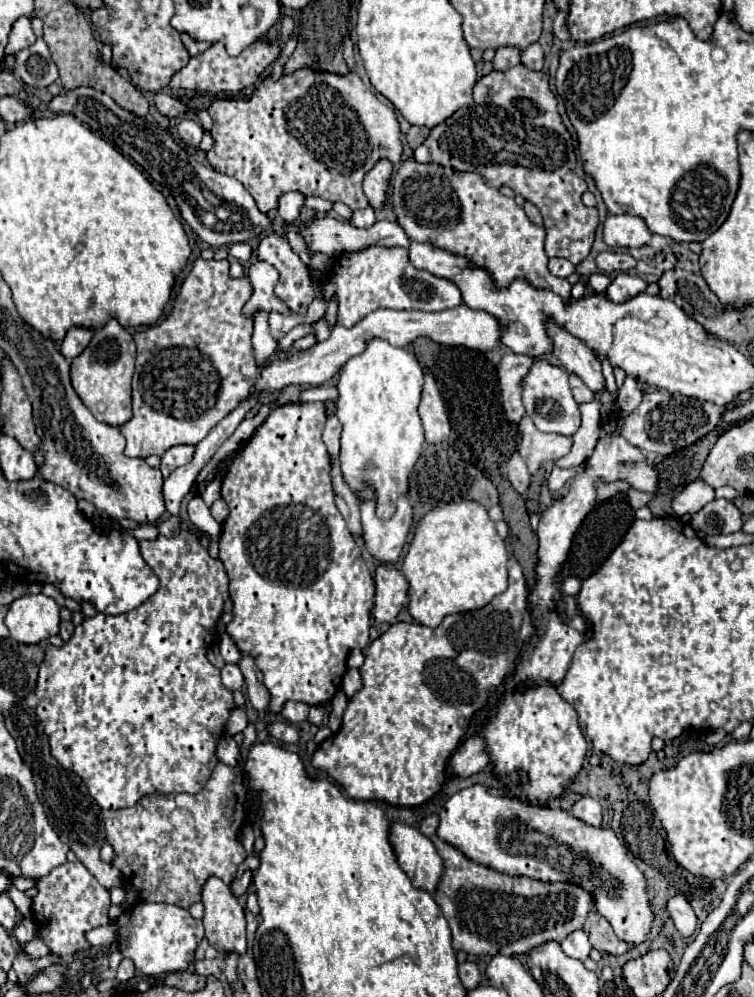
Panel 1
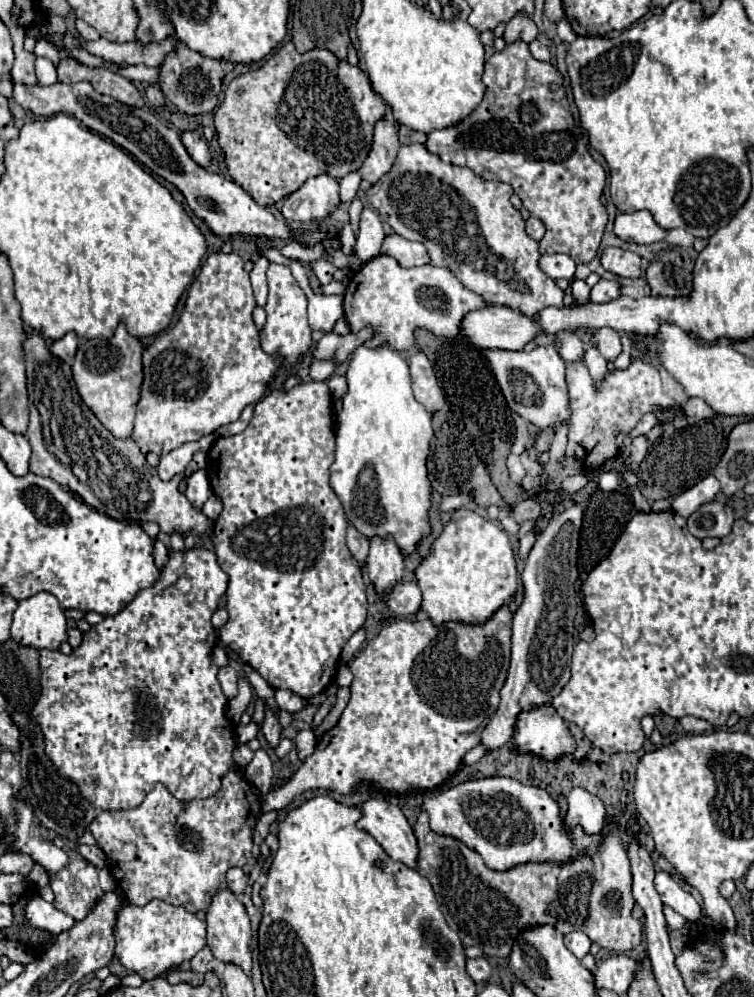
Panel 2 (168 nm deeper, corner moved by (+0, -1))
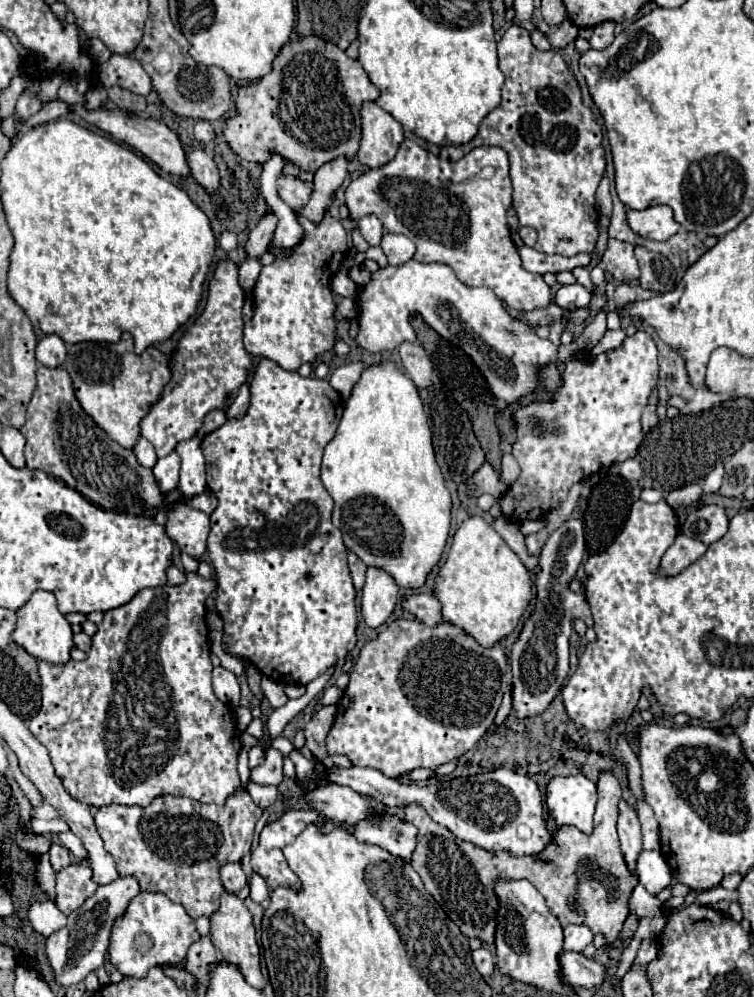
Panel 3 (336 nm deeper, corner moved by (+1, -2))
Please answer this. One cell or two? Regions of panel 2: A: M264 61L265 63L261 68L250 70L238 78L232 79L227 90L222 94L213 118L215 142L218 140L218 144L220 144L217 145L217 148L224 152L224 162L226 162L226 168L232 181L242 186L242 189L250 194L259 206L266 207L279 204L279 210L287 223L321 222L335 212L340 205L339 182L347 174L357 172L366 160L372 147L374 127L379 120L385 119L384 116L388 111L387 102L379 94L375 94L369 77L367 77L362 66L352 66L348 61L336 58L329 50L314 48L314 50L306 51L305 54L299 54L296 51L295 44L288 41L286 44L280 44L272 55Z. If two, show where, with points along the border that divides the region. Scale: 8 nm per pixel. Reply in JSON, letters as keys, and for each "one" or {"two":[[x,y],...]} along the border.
{"A":{"two":[[338,183],[328,173],[318,174],[306,179],[279,204]]}}

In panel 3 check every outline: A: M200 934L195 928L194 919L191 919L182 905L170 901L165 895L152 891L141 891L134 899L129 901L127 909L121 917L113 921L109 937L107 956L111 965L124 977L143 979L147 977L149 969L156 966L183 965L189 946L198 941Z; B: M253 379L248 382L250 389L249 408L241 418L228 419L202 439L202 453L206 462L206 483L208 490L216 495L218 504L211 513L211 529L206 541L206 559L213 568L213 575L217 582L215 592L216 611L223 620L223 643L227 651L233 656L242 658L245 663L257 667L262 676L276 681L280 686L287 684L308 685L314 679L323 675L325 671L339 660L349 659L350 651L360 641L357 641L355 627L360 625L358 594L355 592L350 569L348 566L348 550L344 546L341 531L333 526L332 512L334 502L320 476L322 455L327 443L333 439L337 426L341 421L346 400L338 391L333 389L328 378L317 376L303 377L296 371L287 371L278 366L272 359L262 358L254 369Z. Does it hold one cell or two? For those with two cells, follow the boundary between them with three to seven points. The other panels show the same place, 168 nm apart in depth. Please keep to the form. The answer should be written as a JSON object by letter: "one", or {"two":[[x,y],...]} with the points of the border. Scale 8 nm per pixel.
{"A":"one","B":"one"}

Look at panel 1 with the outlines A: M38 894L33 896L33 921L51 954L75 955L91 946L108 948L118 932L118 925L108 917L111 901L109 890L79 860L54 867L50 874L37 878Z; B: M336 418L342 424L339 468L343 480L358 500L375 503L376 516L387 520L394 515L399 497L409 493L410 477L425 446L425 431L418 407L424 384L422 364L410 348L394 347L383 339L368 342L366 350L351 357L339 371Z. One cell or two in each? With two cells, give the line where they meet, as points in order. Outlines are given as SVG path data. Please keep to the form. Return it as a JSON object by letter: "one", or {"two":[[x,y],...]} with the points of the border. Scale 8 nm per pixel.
{"A":{"two":[[111,922],[90,928],[84,934],[91,945]]},"B":"one"}

